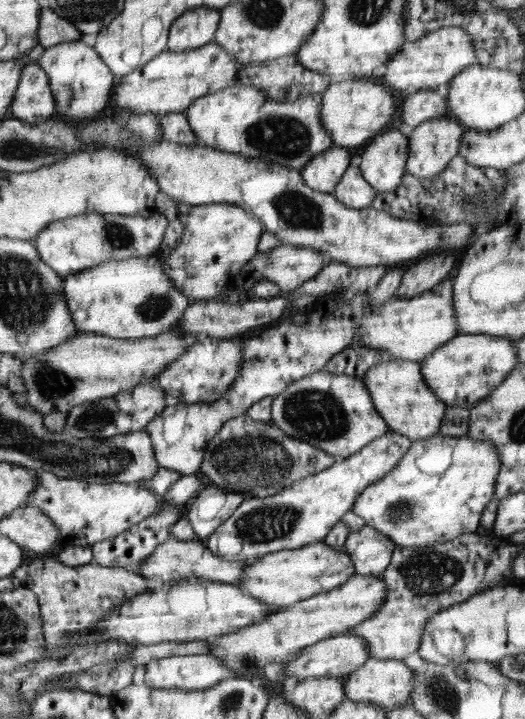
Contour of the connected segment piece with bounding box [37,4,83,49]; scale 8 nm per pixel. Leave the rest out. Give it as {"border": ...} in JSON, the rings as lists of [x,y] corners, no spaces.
{"border":[[[45,4],[41,7],[41,20],[37,33],[40,46],[47,49],[62,42],[80,40],[82,37],[83,34],[74,23],[68,22]]]}

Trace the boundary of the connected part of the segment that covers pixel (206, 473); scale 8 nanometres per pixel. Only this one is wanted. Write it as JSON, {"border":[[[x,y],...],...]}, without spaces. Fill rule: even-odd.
{"border":[[[245,413],[227,421],[217,435],[208,442],[207,448],[204,448],[204,459],[199,472],[210,485],[243,493],[245,496],[266,498],[278,494],[282,489],[292,485],[293,482],[303,480],[304,477],[330,468],[336,460],[338,459],[335,456],[320,450],[319,447],[292,438],[291,435],[273,424],[257,421]],[[311,456],[315,457],[316,465],[308,464]]]}

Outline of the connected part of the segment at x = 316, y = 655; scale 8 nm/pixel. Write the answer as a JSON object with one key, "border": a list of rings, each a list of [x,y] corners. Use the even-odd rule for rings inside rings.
{"border":[[[345,633],[342,635],[335,635],[332,638],[327,638],[326,640],[321,640],[316,642],[316,644],[311,644],[307,646],[300,652],[300,655],[296,659],[289,661],[284,664],[284,676],[288,678],[294,678],[297,683],[306,680],[306,678],[340,678],[350,675],[354,671],[358,671],[369,660],[368,658],[368,645],[367,642],[358,635],[351,635],[350,633]]]}

